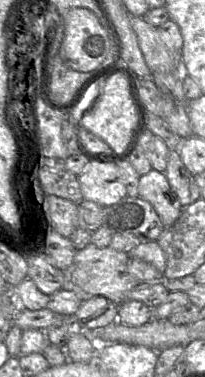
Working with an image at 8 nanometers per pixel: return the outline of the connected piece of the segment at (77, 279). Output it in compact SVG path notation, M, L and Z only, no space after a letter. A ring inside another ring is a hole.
M89 244L78 250L72 263L63 270L62 289L71 291L81 300L86 301L95 296L104 296L119 305L124 301L126 292L138 284L128 271L129 254L111 247L98 248Z

